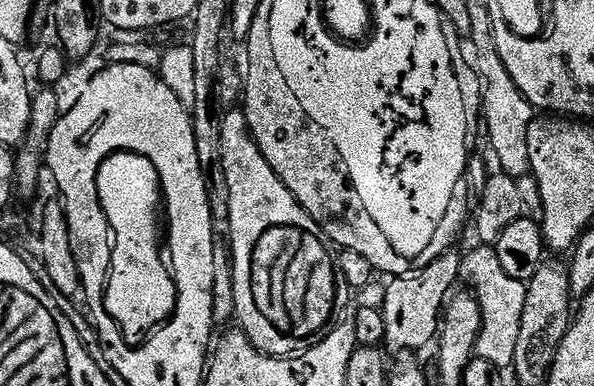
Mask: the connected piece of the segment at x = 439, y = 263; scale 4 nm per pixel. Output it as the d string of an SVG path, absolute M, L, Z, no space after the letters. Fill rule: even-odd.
M448 251L436 257L427 267L416 269L402 277L393 277L385 285L383 312L386 323L384 348L393 355L417 355L420 349L434 344L439 333L439 326L447 298L454 292L453 284L461 277L460 252Z

